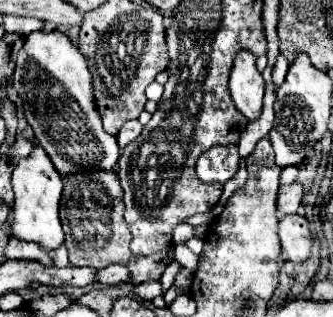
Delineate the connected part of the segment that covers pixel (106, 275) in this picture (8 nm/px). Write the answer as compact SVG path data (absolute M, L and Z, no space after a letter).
M109 265L97 271L95 281L101 285L121 285L121 283L127 283L127 277L129 277L129 271L125 265Z

